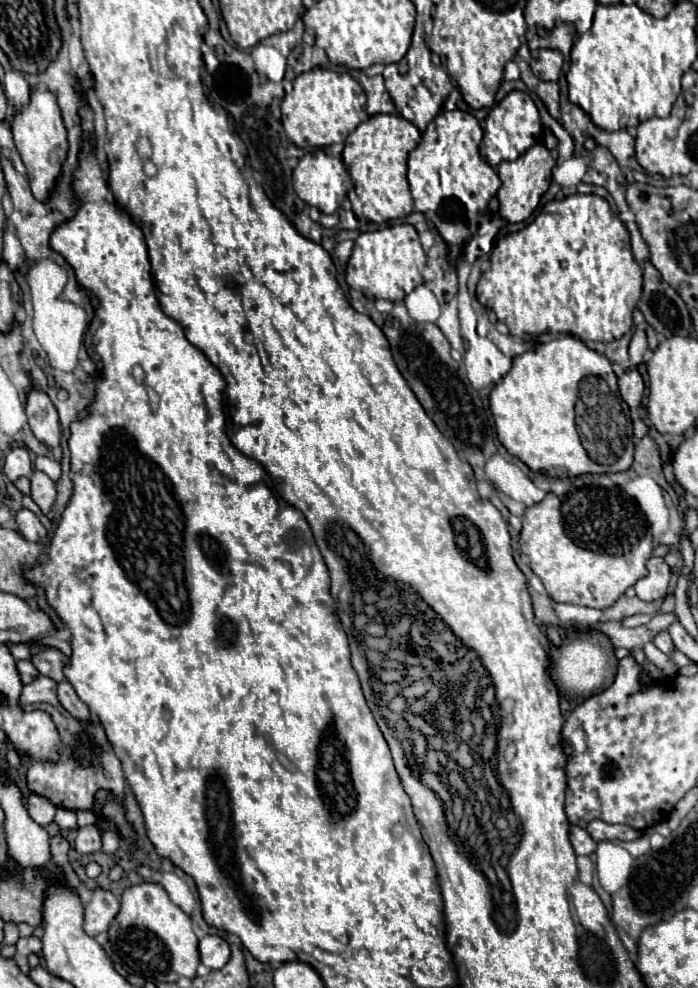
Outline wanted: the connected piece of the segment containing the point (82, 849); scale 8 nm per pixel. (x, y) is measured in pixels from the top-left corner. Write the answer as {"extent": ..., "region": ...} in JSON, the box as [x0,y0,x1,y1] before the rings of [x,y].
{"extent":[74,826,102,854],"region":[[[84,826],[84,828],[78,830],[74,848],[76,848],[80,854],[98,852],[100,846],[102,846],[102,840],[100,840],[100,832],[98,832],[96,826]]]}

